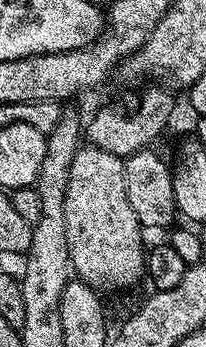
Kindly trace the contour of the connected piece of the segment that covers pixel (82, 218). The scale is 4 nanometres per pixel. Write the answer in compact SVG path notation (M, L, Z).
M89 145L79 146L78 152L72 157L72 167L70 169L70 180L68 181L68 193L64 197L64 225L68 228L68 253L70 254L70 266L73 274L81 282L87 283L90 287L97 289L99 292L114 291L117 287L130 287L139 278L143 278L146 270L146 252L147 248L142 247L142 234L144 228L138 222L136 213L132 213L131 206L128 205L128 189L124 189L124 162L119 156L108 153L99 147Z

